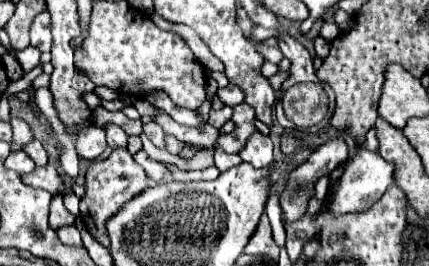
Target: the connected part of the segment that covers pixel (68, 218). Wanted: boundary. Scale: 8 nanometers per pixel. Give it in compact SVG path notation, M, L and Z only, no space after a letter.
M54 194L52 204L50 204L50 226L58 230L64 224L74 224L74 216L64 208L62 194Z

